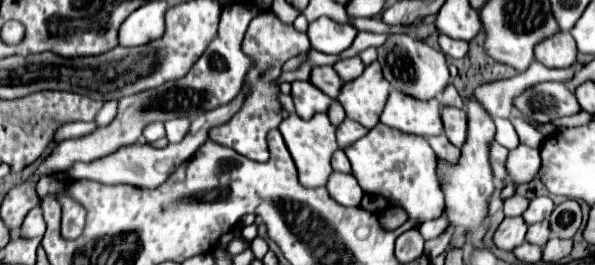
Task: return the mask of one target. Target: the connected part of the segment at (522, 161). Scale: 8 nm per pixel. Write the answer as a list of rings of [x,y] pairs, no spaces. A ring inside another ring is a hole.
[[[518,145],[510,151],[506,169],[514,183],[528,183],[536,177],[540,169],[540,149],[532,149],[528,145]]]

